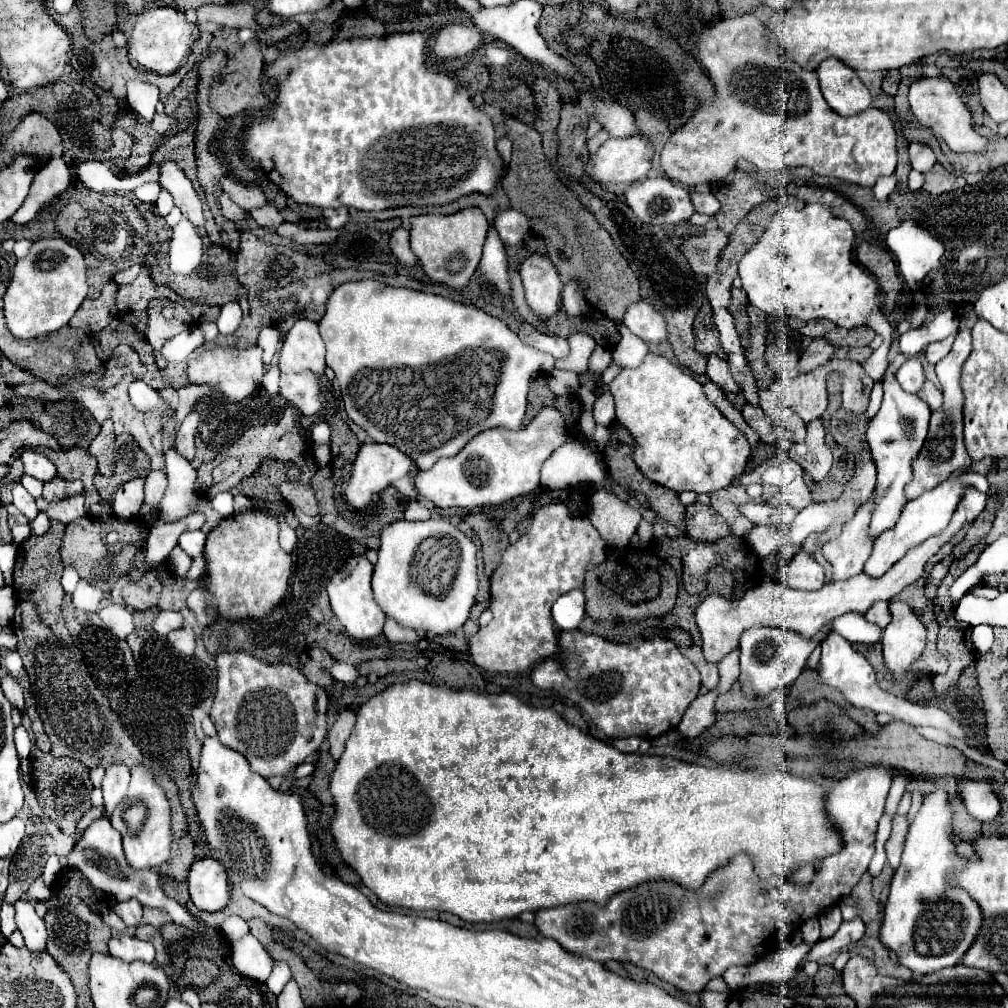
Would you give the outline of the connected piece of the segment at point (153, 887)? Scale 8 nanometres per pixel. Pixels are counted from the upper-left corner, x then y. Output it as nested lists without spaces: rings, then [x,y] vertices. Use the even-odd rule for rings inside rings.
[[[100,818],[96,822],[90,824],[90,828],[86,828],[86,832],[82,834],[82,838],[78,840],[78,844],[72,848],[72,852],[68,854],[68,866],[80,870],[94,888],[114,896],[118,902],[120,900],[130,900],[136,898],[140,904],[144,906],[154,906],[154,908],[164,908],[172,920],[176,924],[182,924],[190,930],[194,930],[196,934],[206,934],[206,926],[202,920],[198,920],[196,916],[192,916],[184,906],[180,906],[176,900],[168,898],[162,888],[160,888],[160,876],[156,870],[134,870],[130,868],[130,864],[126,862],[124,850],[122,850],[122,836],[118,830],[112,828],[108,818]]]

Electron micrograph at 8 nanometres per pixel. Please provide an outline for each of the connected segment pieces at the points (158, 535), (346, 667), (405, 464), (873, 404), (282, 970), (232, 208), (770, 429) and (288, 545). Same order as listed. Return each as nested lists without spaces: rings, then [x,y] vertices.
[[[196,512],[192,516],[188,516],[186,520],[180,520],[172,526],[166,526],[162,522],[154,522],[154,526],[148,532],[148,546],[146,546],[146,562],[148,564],[158,564],[160,556],[164,556],[164,560],[170,556],[172,548],[176,546],[176,538],[184,532],[184,530],[196,530],[202,528],[202,524],[206,522],[206,516]]]
[[[336,660],[330,668],[326,668],[326,672],[332,676],[334,682],[344,682],[344,684],[354,684],[358,678],[356,668],[352,664],[346,664],[340,660]]]
[[[376,442],[362,444],[360,452],[354,460],[354,472],[352,472],[352,478],[350,478],[348,488],[346,488],[346,498],[356,510],[362,510],[372,500],[374,494],[382,492],[386,486],[390,486],[398,478],[406,476],[412,468],[414,468],[412,458],[406,458],[406,454],[398,452],[398,448],[394,448],[394,446],[376,444]]]
[[[877,382],[872,389],[869,407],[868,410],[866,410],[866,416],[868,416],[868,420],[872,420],[872,418],[876,415],[881,406],[881,402],[883,399],[882,387],[882,383]]]
[[[276,962],[276,964],[274,964],[274,970],[272,970],[272,974],[270,974],[270,978],[266,980],[266,986],[268,986],[268,990],[270,990],[274,996],[278,996],[290,980],[292,980],[290,966],[288,966],[286,962]]]
[[[226,192],[220,196],[220,210],[222,210],[222,216],[228,218],[228,220],[232,220],[232,222],[246,220],[246,212],[240,206],[236,206]]]
[[[746,404],[744,410],[742,410],[742,416],[744,416],[746,422],[758,432],[758,436],[760,436],[762,442],[768,442],[768,444],[776,442],[778,436],[776,436],[776,432],[774,432],[774,424],[772,424],[772,420],[762,412],[760,406],[750,406],[750,404]]]
[[[282,514],[276,516],[276,518],[278,518],[278,524],[280,524],[280,546],[286,552],[292,552],[292,548],[296,546],[296,530],[286,522],[286,518]]]

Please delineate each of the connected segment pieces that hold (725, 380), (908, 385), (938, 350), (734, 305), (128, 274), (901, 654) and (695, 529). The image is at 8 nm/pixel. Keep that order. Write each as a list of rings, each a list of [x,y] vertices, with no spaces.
[[[708,356],[708,366],[706,366],[706,376],[718,384],[720,388],[724,388],[726,392],[740,392],[740,386],[732,380],[730,372],[728,372],[728,362],[718,358],[718,356]]]
[[[916,358],[906,360],[906,362],[900,366],[898,374],[900,374],[900,386],[902,386],[906,392],[914,392],[914,394],[916,394],[916,392],[920,390],[920,386],[924,384],[924,370],[922,370],[920,360],[916,360]]]
[[[950,334],[946,340],[936,342],[936,344],[930,344],[930,346],[928,346],[928,350],[926,350],[926,358],[928,358],[928,362],[932,362],[932,364],[940,362],[940,360],[948,354],[948,350],[952,348],[954,338],[956,338],[956,334]]]
[[[732,288],[732,300],[730,300],[728,312],[734,316],[736,330],[740,334],[740,342],[742,342],[744,348],[746,348],[746,338],[748,338],[748,314],[746,314],[746,306],[748,306],[746,292],[742,288]]]
[[[132,264],[132,266],[124,268],[124,270],[120,270],[120,272],[114,276],[114,282],[116,282],[116,284],[130,284],[130,282],[134,282],[134,278],[138,276],[138,272],[140,272],[140,264]]]
[[[888,602],[888,612],[892,620],[882,634],[884,660],[892,678],[896,682],[906,682],[908,666],[916,662],[924,650],[926,628],[906,602]]]
[[[690,504],[686,508],[686,532],[700,542],[716,542],[730,534],[726,520],[710,506]]]

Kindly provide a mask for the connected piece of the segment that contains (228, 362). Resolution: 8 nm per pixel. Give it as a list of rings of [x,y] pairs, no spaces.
[[[252,344],[250,348],[238,350],[238,348],[214,348],[214,350],[202,350],[188,368],[188,376],[198,386],[208,386],[214,392],[220,392],[222,396],[230,398],[232,402],[240,402],[248,398],[264,376],[264,364],[262,364],[262,350]]]

